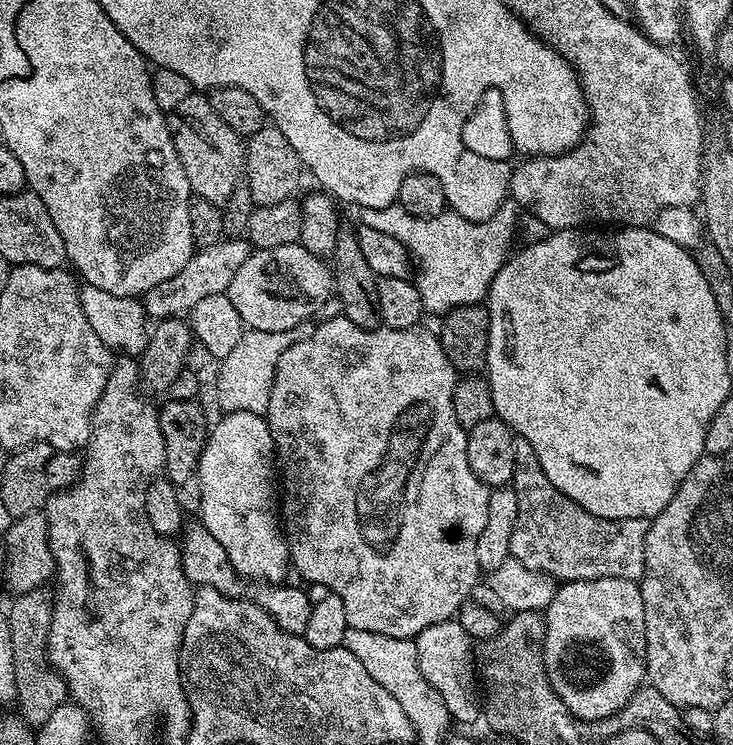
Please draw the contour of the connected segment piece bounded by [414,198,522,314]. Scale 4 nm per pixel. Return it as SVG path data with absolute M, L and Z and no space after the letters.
M510 198L493 215L496 226L481 226L472 238L464 236L464 246L460 246L460 252L448 252L440 264L436 264L436 260L424 260L424 268L415 271L414 283L427 313L443 314L460 305L481 303L487 297L488 288L511 253L510 244L516 238L521 214L520 205Z

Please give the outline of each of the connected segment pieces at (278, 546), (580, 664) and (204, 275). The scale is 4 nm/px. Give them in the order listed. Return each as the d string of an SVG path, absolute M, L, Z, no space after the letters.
M229 412L219 417L221 420L211 425L208 433L208 440L204 443L204 449L200 455L200 466L198 469L198 484L200 480L200 512L199 519L204 521L206 530L218 538L222 550L226 550L226 558L230 558L230 566L234 566L236 573L244 577L245 581L265 580L263 583L268 586L276 586L287 572L290 572L290 557L288 555L288 542L284 539L284 530L281 517L278 515L278 488L272 485L274 480L274 445L272 443L272 431L268 429L268 421L259 412Z
M626 578L569 580L556 589L550 606L543 613L544 669L558 698L577 720L604 720L615 716L645 683L646 614L640 585Z
M222 238L214 246L193 251L190 262L186 262L186 266L182 266L182 270L178 270L174 278L167 280L163 286L154 286L154 290L144 293L144 313L156 322L176 318L189 313L202 298L227 293L230 278L238 274L238 266L242 266L242 262L246 262L253 251L252 245L244 238Z

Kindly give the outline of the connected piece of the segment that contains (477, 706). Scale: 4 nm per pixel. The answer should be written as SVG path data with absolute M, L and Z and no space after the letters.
M457 619L435 623L415 637L420 672L430 682L432 688L442 694L446 702L448 715L453 721L470 724L480 720L482 716L482 702L480 699L480 684L478 670L474 668L474 654L472 638L463 630Z

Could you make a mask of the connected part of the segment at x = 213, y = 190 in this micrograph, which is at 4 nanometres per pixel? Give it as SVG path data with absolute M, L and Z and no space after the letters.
M204 94L187 96L179 106L167 113L168 129L174 142L174 150L182 162L182 170L192 188L193 197L211 204L224 205L234 186L245 175L245 141L218 114L214 114L211 99Z

